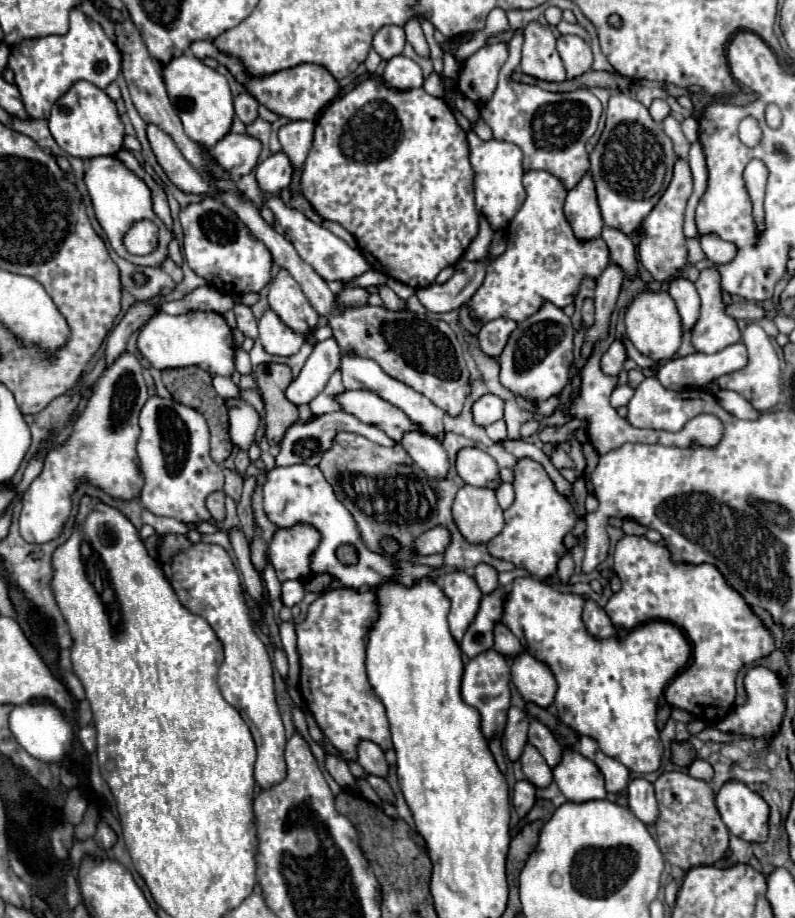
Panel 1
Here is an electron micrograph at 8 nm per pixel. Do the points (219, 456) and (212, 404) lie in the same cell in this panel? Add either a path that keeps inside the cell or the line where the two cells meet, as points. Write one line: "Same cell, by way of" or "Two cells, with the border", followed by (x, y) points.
Same cell, by way of (218, 430)

